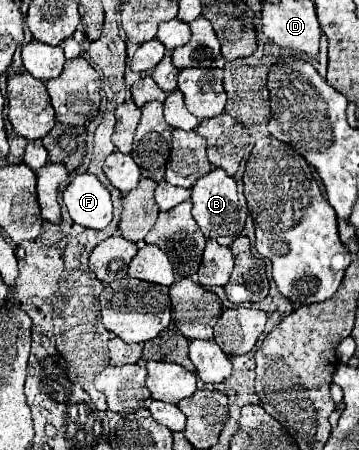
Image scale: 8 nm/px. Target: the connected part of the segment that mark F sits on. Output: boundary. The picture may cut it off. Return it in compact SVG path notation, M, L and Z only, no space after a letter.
M90 172L76 174L64 190L64 206L76 224L104 230L112 220L108 188Z

